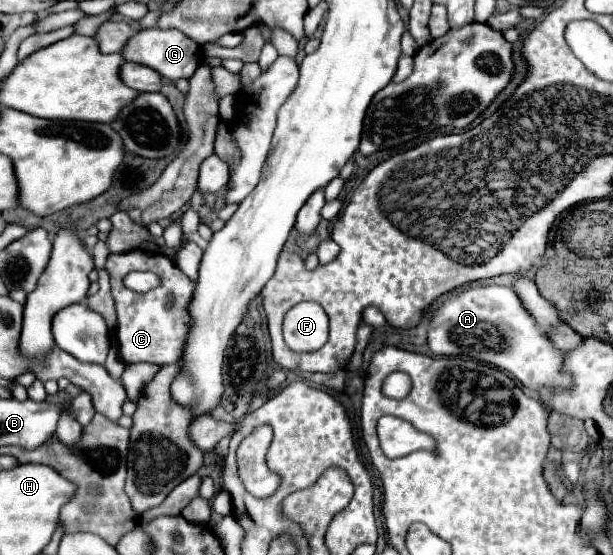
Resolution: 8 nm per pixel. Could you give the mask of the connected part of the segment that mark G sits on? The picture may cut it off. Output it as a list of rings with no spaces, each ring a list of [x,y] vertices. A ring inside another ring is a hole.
[[[160,28],[142,30],[128,42],[128,48],[124,48],[122,54],[128,62],[144,64],[144,66],[160,72],[164,78],[168,78],[172,82],[176,82],[180,78],[190,78],[196,72],[196,68],[202,64],[200,46],[194,40],[190,40],[186,34],[182,34],[180,30],[160,30]]]

